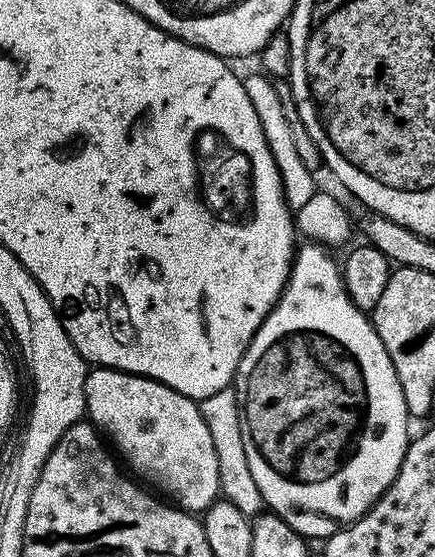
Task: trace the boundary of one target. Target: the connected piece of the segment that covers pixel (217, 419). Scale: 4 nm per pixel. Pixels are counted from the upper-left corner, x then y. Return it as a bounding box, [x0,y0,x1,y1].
[199,388,265,514]

